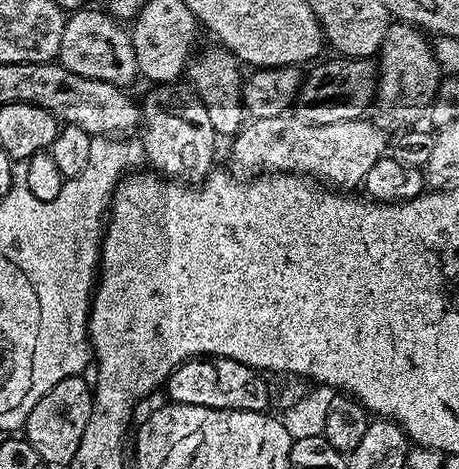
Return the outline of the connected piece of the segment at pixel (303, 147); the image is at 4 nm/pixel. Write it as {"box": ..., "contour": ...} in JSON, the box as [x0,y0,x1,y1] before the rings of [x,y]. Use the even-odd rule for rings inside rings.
{"box":[229,113,387,189],"contour":[[[286,113],[279,117],[263,117],[262,119],[249,119],[248,122],[242,126],[241,130],[236,135],[232,136],[231,143],[233,148],[229,151],[229,159],[238,167],[238,172],[246,171],[246,176],[253,177],[261,172],[269,173],[284,173],[286,175],[299,175],[302,177],[312,177],[322,184],[332,185],[337,189],[353,189],[356,185],[364,184],[367,172],[375,165],[375,161],[379,161],[386,154],[387,151],[387,135],[385,139],[385,131],[377,123],[372,123],[369,117],[362,117],[359,119],[352,119],[351,121],[331,121],[331,125],[315,125],[314,123],[306,123],[302,121],[296,114]]]}

